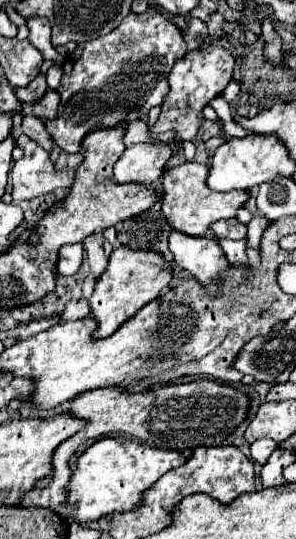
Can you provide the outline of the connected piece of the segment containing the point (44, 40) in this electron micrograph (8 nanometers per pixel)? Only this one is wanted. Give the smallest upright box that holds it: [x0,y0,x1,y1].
[28,18,64,64]

